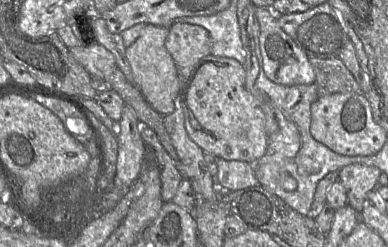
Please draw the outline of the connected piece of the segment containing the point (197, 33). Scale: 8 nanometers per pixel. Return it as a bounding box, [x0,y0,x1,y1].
[165,22,212,89]

